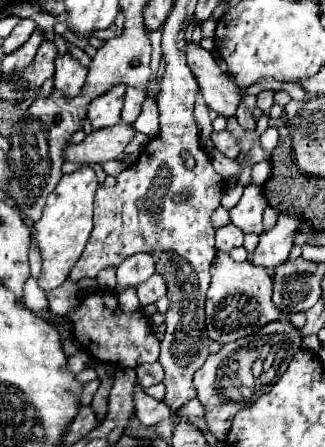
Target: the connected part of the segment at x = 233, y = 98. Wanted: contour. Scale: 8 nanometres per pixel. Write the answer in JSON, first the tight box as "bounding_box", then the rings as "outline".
{"bounding_box":[185,41,243,117],"outline":[[[185,41],[185,59],[187,67],[199,83],[207,107],[223,117],[235,115],[235,109],[243,99],[241,87],[235,87],[235,83],[231,83],[231,79],[215,63],[213,55],[193,41]]]}

